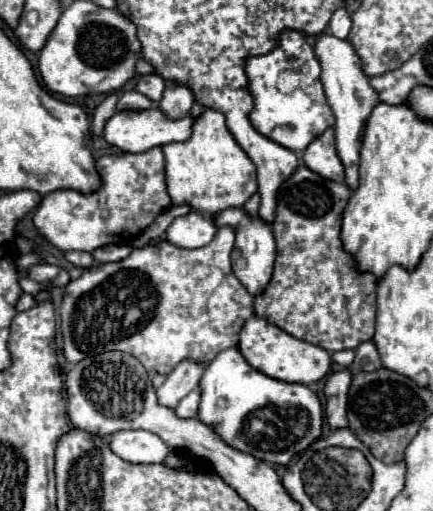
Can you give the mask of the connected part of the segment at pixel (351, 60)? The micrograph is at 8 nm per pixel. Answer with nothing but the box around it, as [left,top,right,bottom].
[314,33,380,191]

